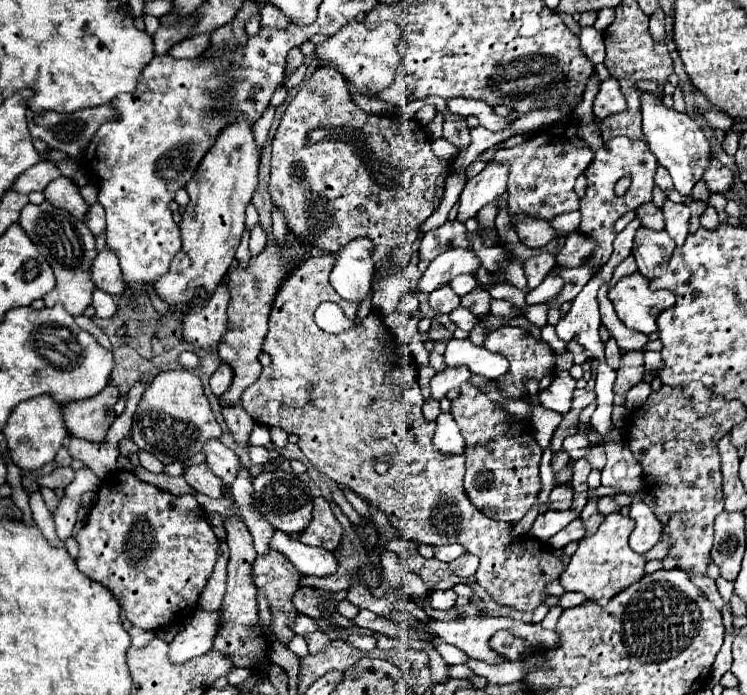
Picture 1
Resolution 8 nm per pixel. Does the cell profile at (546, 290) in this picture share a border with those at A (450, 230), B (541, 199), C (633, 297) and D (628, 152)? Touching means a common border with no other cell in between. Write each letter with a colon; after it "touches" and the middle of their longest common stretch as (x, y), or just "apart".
A: apart
B: apart
C: apart
D: touches (561, 287)

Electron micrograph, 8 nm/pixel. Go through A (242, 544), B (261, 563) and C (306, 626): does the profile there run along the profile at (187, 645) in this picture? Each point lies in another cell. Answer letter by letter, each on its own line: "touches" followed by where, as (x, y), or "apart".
A: touches (219, 629)
B: apart
C: apart

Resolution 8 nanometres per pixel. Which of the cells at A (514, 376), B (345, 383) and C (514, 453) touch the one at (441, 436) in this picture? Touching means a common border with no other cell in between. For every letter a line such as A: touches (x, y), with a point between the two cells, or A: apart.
A: apart
B: touches (439, 448)
C: touches (459, 431)

